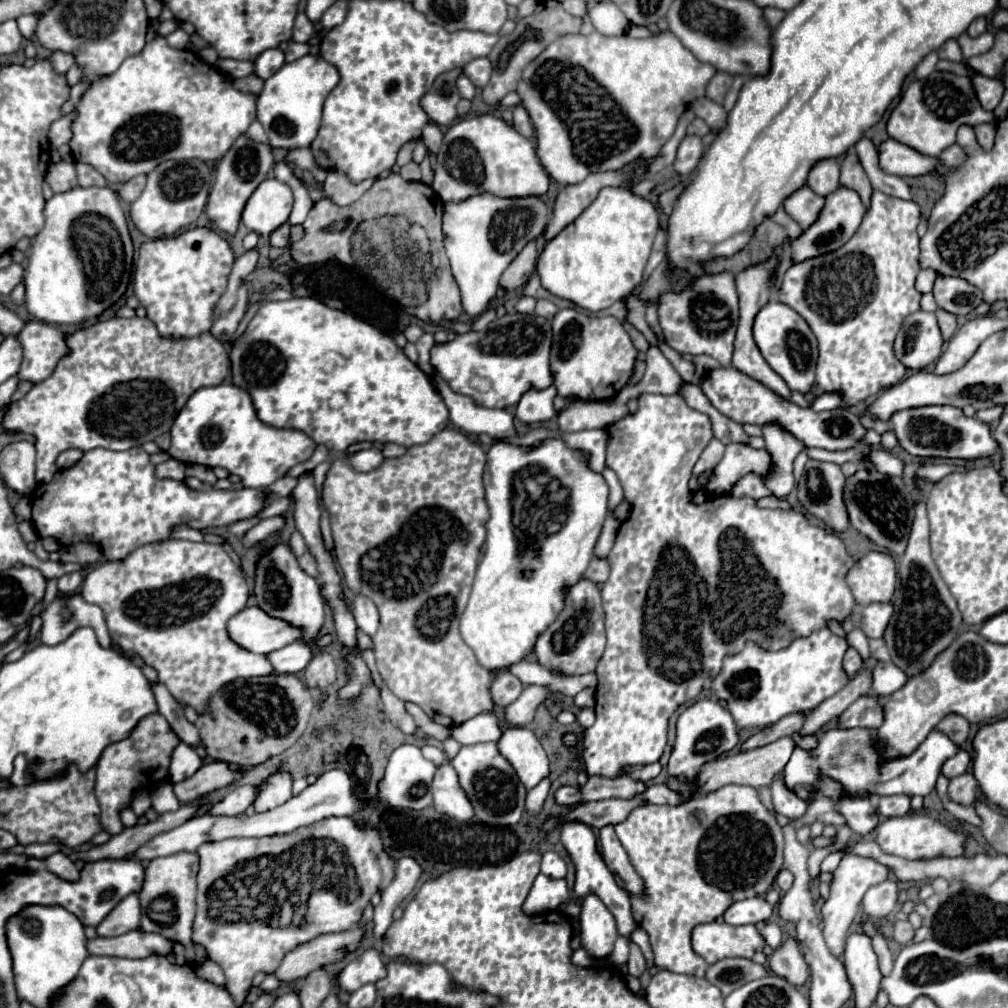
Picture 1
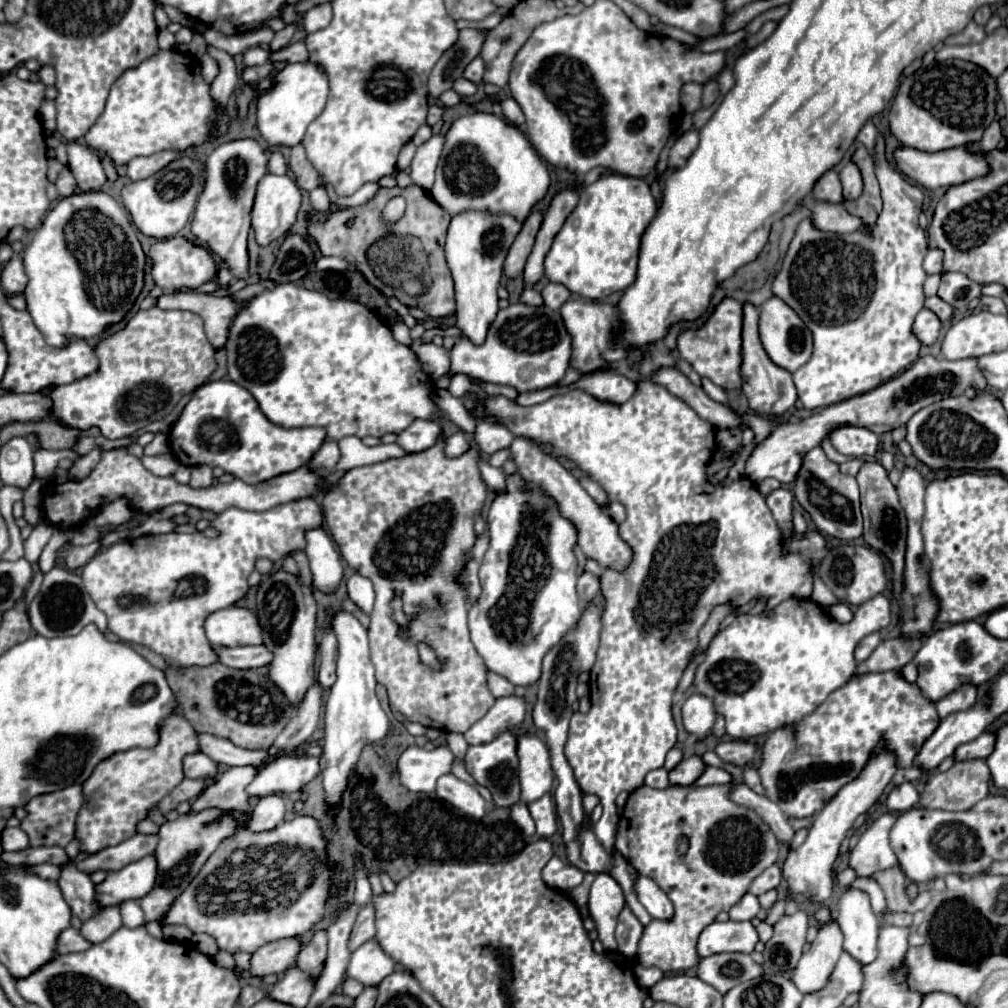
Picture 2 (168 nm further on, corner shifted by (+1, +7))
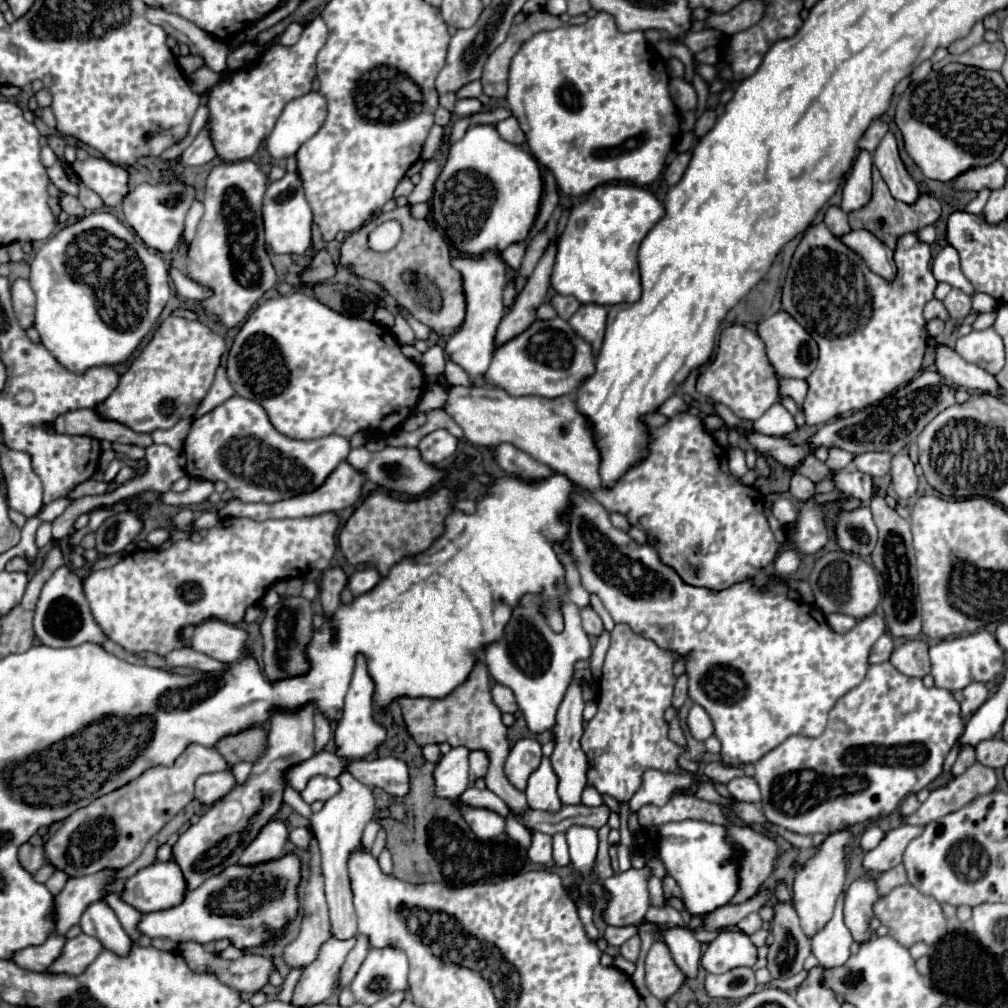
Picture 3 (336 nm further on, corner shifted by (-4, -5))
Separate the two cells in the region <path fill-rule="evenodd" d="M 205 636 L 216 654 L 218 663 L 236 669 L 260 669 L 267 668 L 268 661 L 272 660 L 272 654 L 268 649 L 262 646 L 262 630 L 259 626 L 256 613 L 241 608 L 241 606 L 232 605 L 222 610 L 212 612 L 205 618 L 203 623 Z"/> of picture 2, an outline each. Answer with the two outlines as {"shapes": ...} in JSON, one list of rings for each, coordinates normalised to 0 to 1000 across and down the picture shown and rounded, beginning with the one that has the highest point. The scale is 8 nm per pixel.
{"shapes":[[[[230,600],[210,607],[201,618],[210,643],[260,640],[260,625],[254,608]]],[[[260,640],[235,641],[234,643],[211,643],[216,658],[234,664],[265,663],[270,649]]]]}

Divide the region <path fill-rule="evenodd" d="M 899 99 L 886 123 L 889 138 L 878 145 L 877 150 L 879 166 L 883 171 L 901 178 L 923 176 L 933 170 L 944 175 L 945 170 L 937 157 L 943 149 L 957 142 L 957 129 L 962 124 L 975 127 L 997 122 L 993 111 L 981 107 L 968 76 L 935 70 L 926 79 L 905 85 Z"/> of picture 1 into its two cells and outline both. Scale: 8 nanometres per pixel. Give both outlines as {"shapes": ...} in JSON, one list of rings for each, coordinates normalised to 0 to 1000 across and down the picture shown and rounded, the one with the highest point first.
{"shapes":[[[[926,70],[919,78],[898,84],[892,94],[893,101],[883,112],[879,129],[882,137],[892,140],[911,152],[930,157],[936,148],[949,141],[949,128],[954,123],[967,126],[975,122],[988,122],[985,110],[973,106],[960,75]]],[[[879,138],[870,145],[870,149],[872,165],[882,174],[893,175],[894,177],[897,175],[916,175],[926,169],[930,173],[938,173],[938,169],[931,162],[930,157],[915,154],[909,148],[887,138]]]]}

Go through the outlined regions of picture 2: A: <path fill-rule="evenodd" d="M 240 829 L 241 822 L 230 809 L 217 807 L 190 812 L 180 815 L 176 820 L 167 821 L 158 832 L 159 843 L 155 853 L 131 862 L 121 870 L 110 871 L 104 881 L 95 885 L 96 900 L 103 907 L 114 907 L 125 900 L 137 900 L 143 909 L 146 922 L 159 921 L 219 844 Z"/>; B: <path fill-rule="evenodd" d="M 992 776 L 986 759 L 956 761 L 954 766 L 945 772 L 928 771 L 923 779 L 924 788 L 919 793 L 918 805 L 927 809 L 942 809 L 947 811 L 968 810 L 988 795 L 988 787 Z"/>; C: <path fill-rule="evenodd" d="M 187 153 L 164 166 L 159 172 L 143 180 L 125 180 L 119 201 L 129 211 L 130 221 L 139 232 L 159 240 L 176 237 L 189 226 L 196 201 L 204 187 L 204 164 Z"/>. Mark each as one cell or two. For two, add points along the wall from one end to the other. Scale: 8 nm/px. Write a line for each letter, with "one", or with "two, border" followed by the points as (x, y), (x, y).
A: two, border (154, 854), (157, 865), (154, 885), (137, 900)
B: one
C: one

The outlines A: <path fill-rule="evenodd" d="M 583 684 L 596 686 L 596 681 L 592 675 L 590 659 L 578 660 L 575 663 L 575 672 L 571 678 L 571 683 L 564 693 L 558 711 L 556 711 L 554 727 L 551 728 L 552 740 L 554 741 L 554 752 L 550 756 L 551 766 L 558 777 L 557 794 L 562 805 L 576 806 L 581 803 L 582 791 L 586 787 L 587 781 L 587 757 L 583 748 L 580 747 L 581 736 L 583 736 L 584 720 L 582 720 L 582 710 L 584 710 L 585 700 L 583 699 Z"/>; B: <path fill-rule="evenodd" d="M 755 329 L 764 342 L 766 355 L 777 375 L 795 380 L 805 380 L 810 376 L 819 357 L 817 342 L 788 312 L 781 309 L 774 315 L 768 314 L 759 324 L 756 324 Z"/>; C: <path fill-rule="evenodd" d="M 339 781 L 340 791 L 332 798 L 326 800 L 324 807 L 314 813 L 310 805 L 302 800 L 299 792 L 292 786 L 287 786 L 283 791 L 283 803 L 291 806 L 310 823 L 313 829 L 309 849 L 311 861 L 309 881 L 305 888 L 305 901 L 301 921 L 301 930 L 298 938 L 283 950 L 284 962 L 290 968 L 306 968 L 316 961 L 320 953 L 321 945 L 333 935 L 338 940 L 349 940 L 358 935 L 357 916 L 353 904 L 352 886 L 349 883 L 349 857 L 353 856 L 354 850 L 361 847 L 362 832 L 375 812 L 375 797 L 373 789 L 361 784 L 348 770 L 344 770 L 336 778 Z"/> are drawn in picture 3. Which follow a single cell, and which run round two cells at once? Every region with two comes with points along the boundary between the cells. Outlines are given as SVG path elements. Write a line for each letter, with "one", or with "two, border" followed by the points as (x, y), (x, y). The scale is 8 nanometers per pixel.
A: one
B: one
C: two, border (312, 838), (318, 845), (324, 899), (332, 934)

